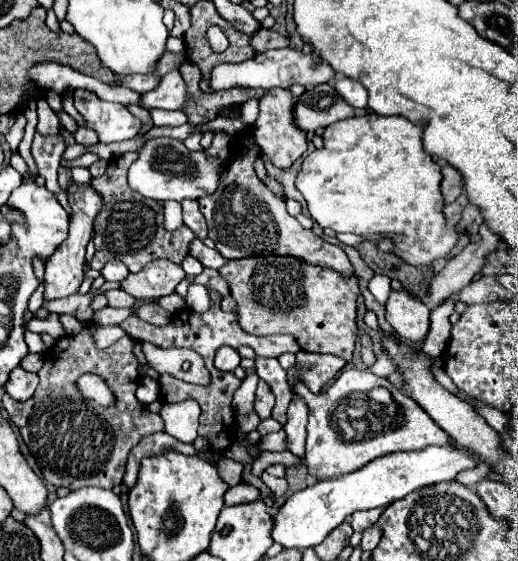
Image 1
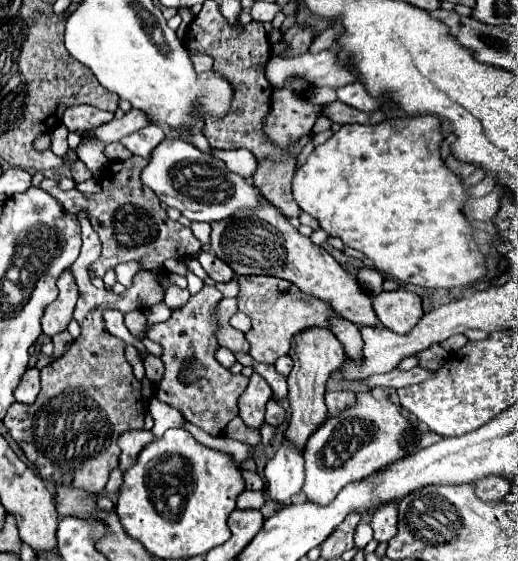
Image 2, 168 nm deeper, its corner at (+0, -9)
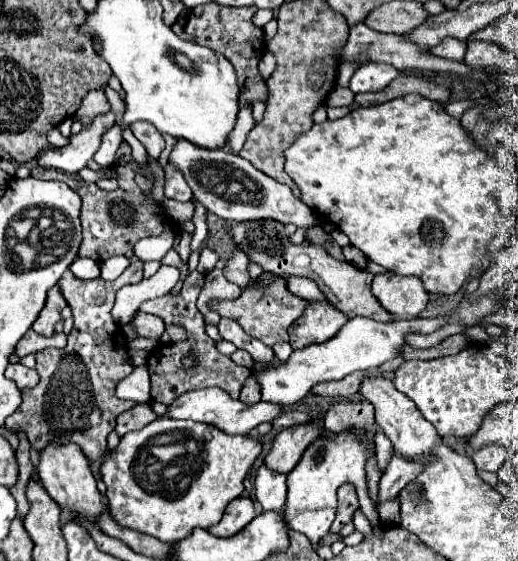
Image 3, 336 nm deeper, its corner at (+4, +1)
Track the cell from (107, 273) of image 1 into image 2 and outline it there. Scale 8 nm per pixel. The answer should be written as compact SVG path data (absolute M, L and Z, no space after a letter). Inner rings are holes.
M126 262L126 264L116 266L118 282L124 284L124 286L130 286L130 284L132 284L132 276L134 276L138 270L140 270L140 264L138 264L138 262Z

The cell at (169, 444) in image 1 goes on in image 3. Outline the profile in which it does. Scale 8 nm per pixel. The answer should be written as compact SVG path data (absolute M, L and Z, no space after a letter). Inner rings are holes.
M136 404L136 408L124 412L118 416L116 420L116 434L122 438L126 432L130 430L140 430L144 426L148 426L150 422L154 422L158 416L154 414L154 410L148 404Z

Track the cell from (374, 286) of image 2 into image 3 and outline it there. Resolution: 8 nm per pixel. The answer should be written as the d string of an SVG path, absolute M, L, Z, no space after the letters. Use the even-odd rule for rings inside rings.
M346 246L346 248L344 248L344 256L346 256L346 260L348 260L352 266L356 266L356 268L360 268L360 270L366 270L368 260L366 260L366 256L364 256L360 250L356 250L354 246Z

